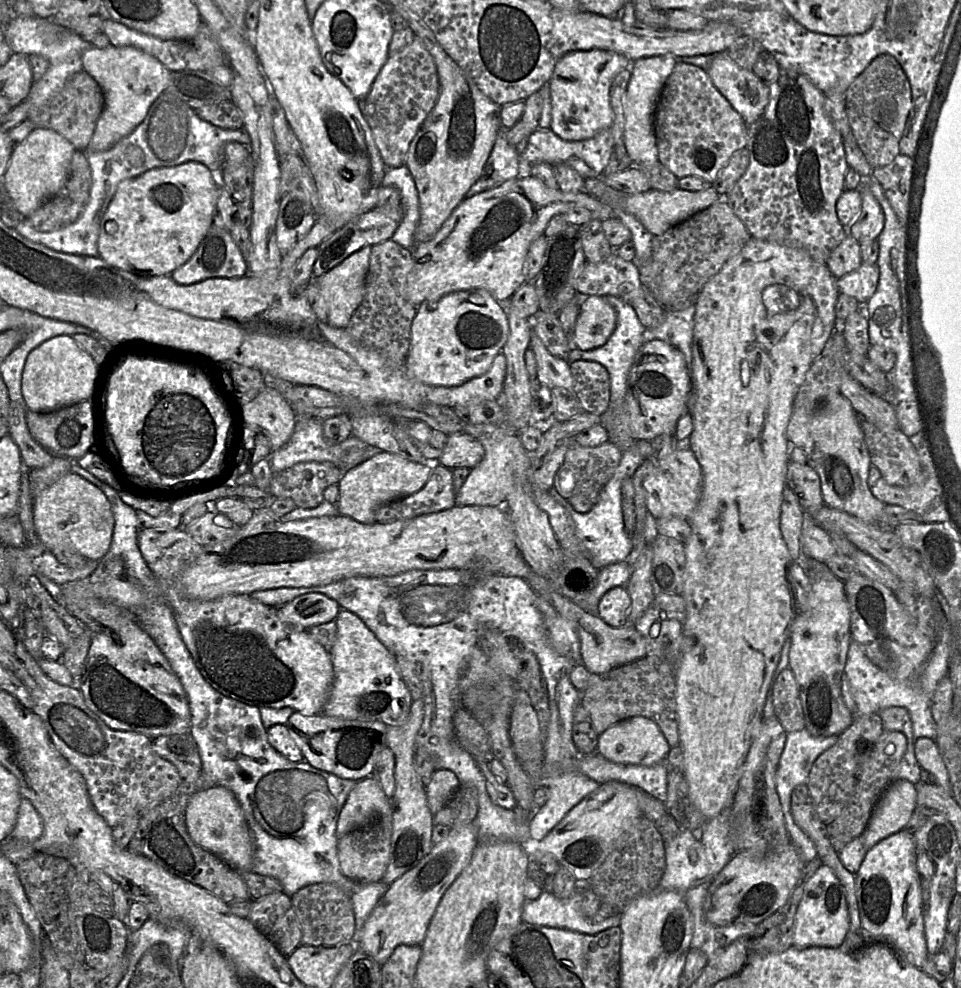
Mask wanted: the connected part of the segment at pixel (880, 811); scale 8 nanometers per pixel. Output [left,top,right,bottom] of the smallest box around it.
[863,779,917,850]

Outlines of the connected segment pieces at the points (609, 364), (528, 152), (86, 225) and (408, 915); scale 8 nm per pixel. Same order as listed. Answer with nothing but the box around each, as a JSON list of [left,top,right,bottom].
[[568,296,648,410],[520,126,614,179],[15,91,250,256],[355,822,478,965]]

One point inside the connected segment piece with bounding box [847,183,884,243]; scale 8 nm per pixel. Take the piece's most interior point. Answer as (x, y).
(869, 223)

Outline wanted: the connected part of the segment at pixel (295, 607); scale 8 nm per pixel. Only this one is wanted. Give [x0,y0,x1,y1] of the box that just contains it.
[278,593,341,630]

